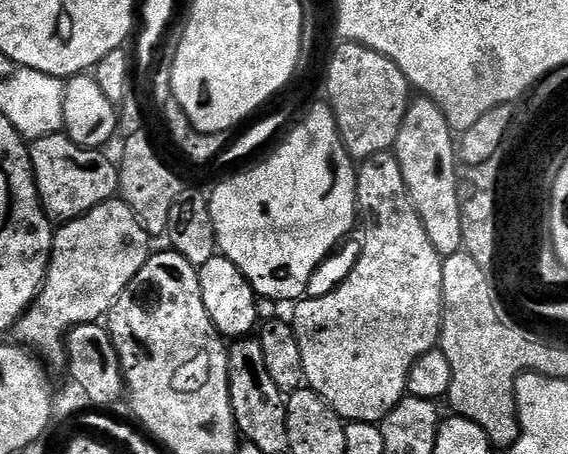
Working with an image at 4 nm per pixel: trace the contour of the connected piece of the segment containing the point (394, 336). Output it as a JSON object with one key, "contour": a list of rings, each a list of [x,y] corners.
{"contour":[[[388,151],[386,153],[378,153],[372,157],[362,158],[361,164],[357,169],[357,176],[355,178],[355,203],[357,206],[357,217],[361,222],[361,229],[363,225],[363,250],[359,253],[359,258],[355,261],[355,266],[347,273],[347,278],[340,283],[336,289],[331,289],[328,293],[323,293],[320,297],[308,296],[306,299],[300,300],[298,304],[294,306],[295,309],[295,321],[293,320],[293,328],[295,334],[297,335],[297,343],[301,347],[301,363],[303,364],[303,380],[306,384],[315,392],[317,395],[321,395],[321,399],[325,399],[325,403],[331,405],[331,410],[337,414],[338,417],[343,418],[344,422],[350,423],[352,421],[370,421],[372,423],[382,422],[383,418],[387,416],[387,412],[391,410],[394,405],[403,400],[405,394],[407,393],[407,376],[411,370],[411,365],[416,361],[421,355],[425,355],[430,349],[436,348],[439,344],[439,332],[443,326],[443,288],[441,287],[441,275],[443,274],[443,258],[439,256],[437,247],[433,247],[433,243],[429,243],[429,235],[425,235],[425,227],[421,227],[421,219],[417,215],[417,211],[413,207],[413,203],[409,199],[407,194],[407,188],[405,187],[405,179],[401,175],[401,167],[399,166],[399,161],[395,157],[394,152]]]}

